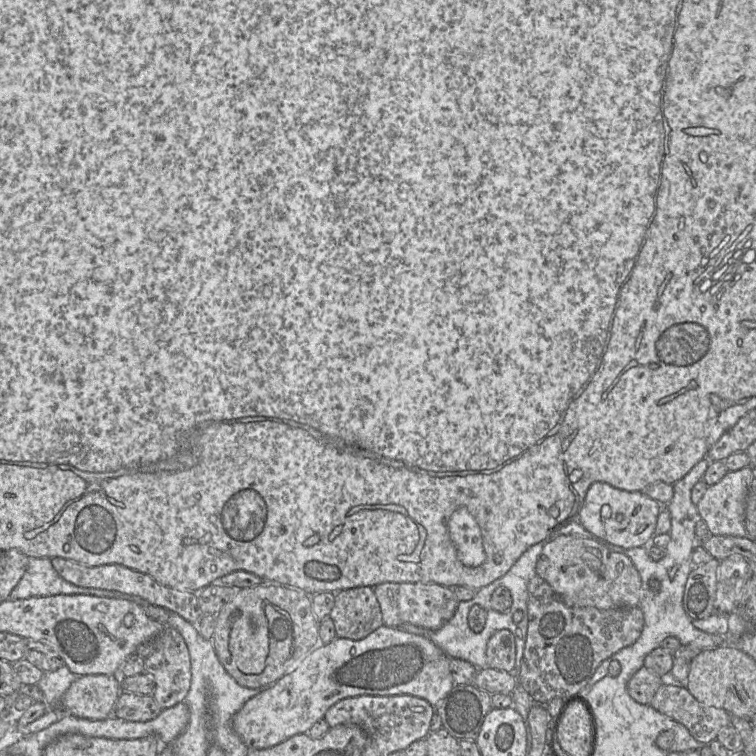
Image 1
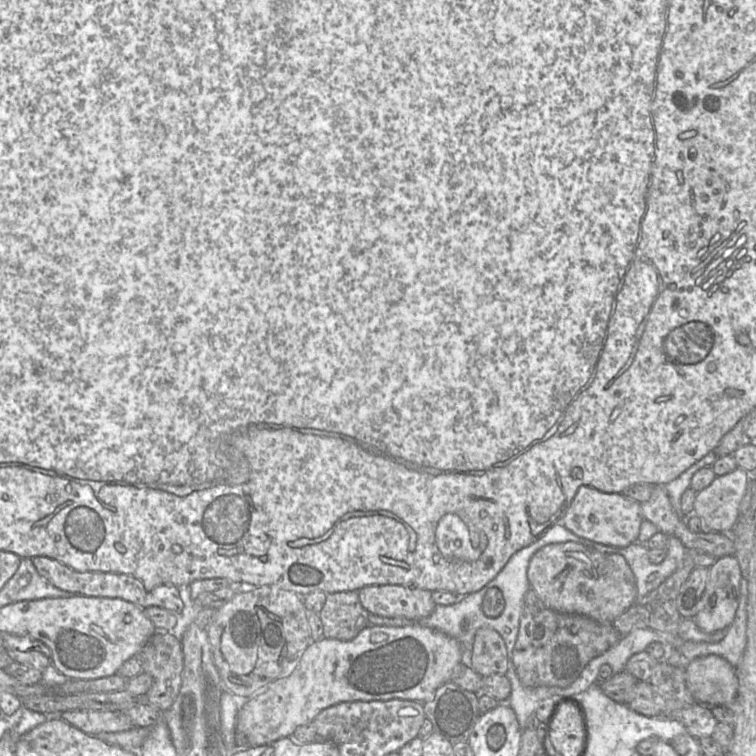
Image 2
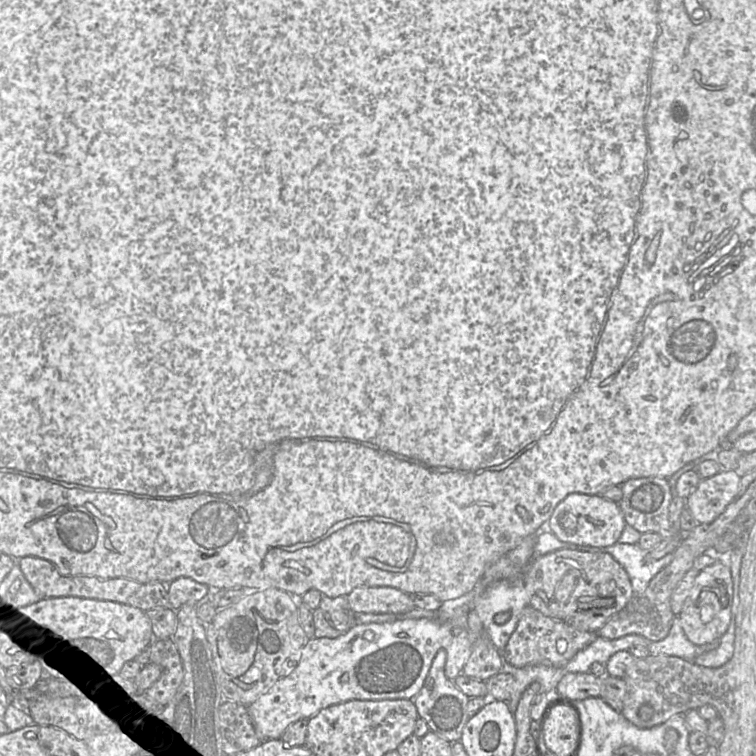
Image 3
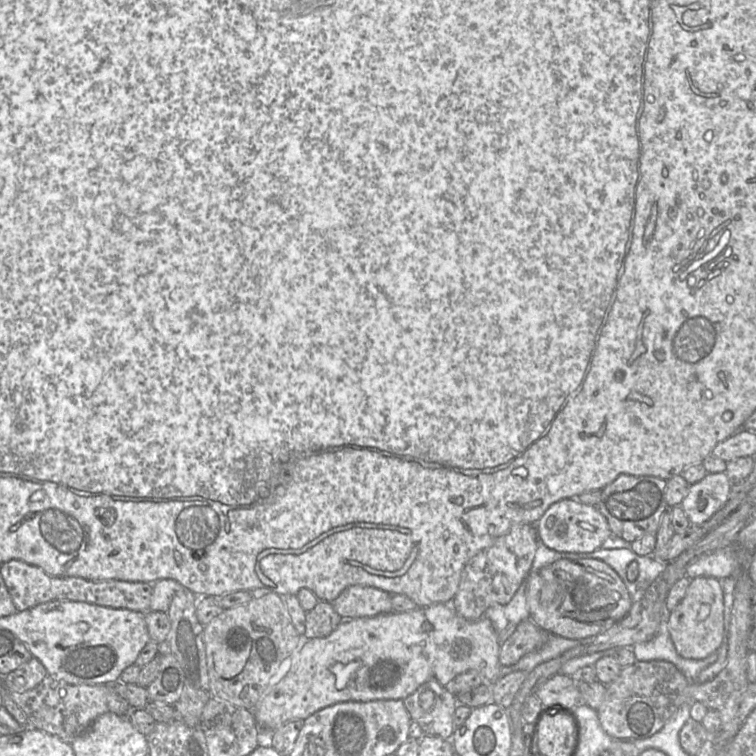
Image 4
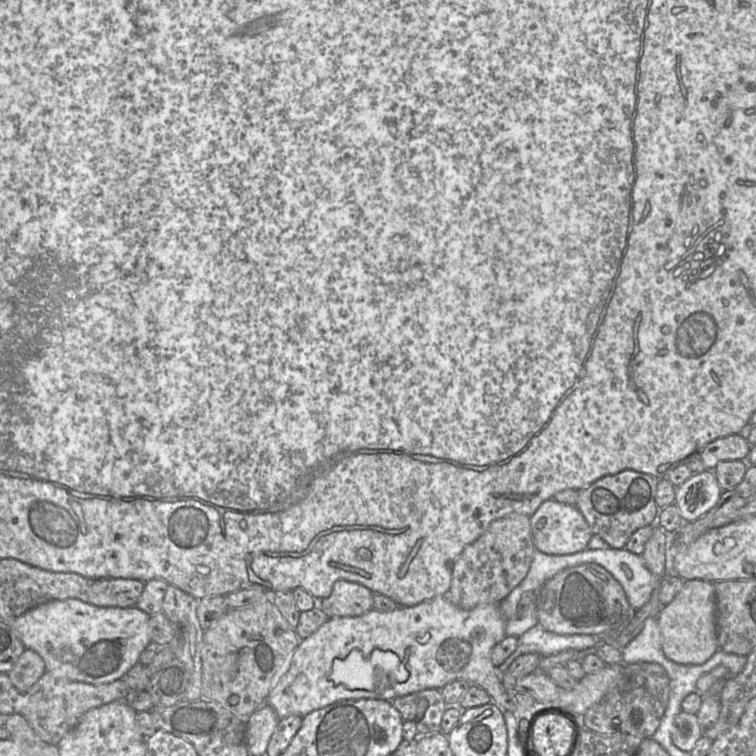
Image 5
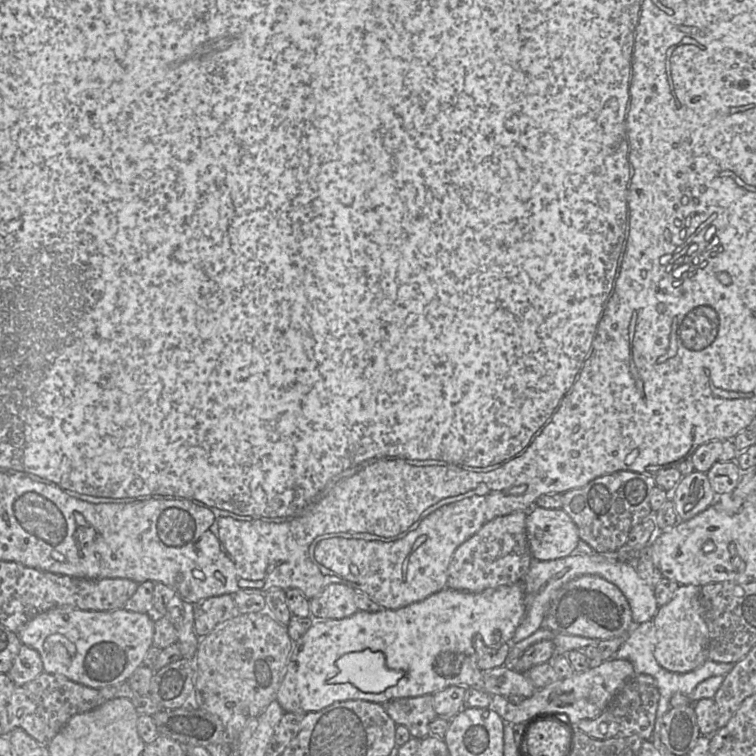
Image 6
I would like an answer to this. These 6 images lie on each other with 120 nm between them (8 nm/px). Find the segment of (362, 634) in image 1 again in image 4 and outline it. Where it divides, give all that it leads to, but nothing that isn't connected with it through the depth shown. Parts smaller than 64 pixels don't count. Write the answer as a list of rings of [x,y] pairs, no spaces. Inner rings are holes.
[[[320,600],[306,613],[304,636],[308,639],[326,637],[339,626],[342,620],[330,602]]]

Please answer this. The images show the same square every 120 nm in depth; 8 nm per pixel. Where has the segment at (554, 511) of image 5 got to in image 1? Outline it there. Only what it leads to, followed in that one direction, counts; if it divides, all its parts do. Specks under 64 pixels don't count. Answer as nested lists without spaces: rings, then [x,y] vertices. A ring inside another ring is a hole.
[[[594,482],[587,490],[577,520],[596,537],[623,548],[634,548],[651,543],[663,507],[642,491],[629,492],[605,482]]]

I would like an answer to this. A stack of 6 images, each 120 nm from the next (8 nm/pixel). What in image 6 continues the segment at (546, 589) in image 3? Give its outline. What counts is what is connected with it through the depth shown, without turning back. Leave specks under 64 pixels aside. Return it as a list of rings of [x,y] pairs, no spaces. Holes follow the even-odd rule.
[[[583,575],[564,584],[552,597],[543,626],[555,633],[608,640],[627,635],[634,622],[630,605],[613,583],[596,575]]]

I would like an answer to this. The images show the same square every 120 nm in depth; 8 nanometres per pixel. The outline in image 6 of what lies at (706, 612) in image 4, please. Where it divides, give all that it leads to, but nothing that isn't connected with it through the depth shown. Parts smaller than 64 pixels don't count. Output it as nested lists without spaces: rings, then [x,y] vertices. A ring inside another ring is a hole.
[[[679,585],[671,600],[659,607],[652,621],[655,625],[653,654],[662,668],[686,673],[697,669],[708,659],[708,628],[703,618],[700,587]]]

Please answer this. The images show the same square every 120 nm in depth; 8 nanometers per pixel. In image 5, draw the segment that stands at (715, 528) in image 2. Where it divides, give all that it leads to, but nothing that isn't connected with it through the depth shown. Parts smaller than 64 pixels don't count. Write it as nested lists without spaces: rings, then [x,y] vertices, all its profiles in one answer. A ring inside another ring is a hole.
[[[713,470],[694,474],[676,488],[674,503],[678,506],[684,523],[705,515],[717,504],[723,492]]]

